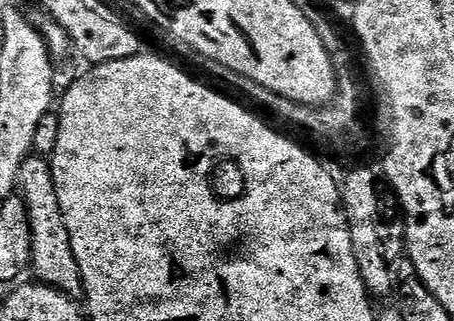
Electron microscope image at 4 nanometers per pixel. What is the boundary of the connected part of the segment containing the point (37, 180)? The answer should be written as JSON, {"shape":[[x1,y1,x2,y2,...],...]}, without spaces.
{"shape":[[30,156,19,172,19,194,25,199,31,220,31,242,33,244,33,264,31,267,36,281,53,286,70,296,82,293,81,273,71,248,71,236,59,208,59,192,55,188,52,165,44,157]]}

